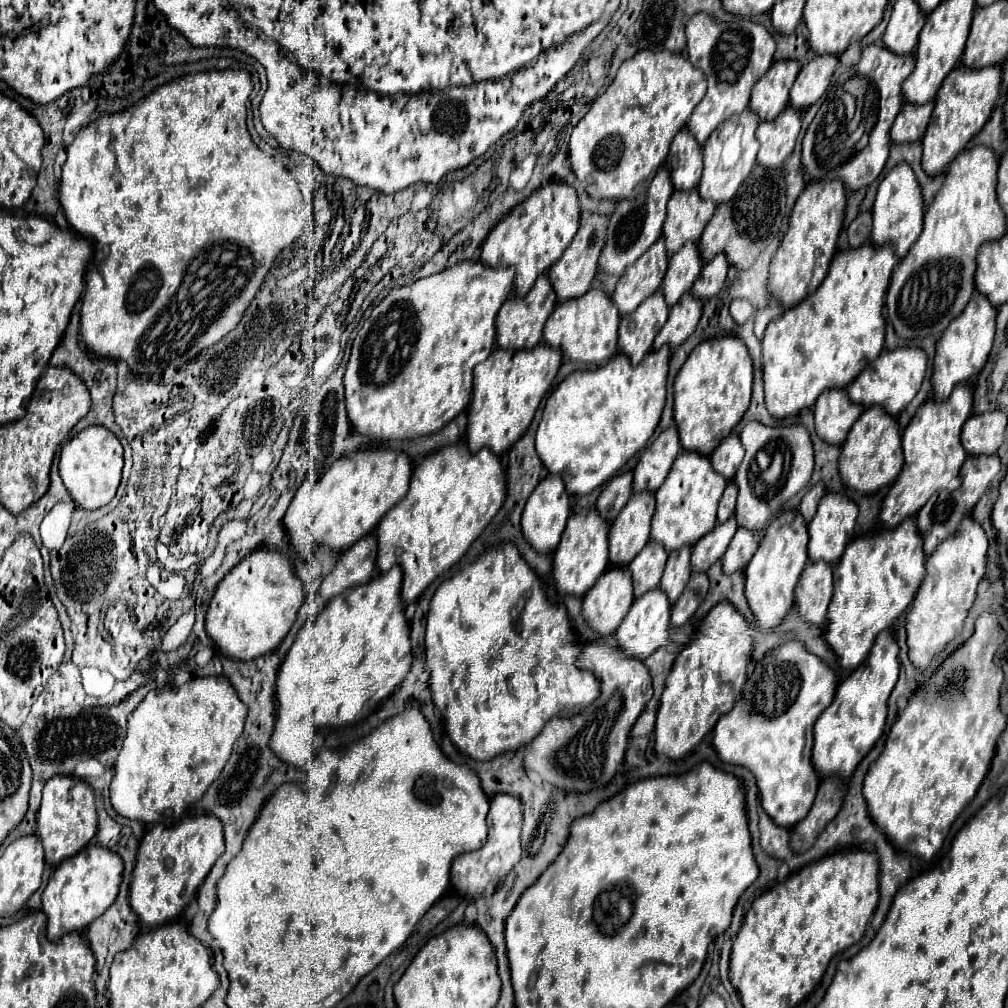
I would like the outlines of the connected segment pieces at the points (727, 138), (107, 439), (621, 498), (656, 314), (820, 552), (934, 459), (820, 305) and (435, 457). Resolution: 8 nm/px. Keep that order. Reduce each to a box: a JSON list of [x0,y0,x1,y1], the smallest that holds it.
[[697,109,759,205],[59,427,123,511],[597,471,633,523],[619,291,669,363],[809,493,857,563],[879,383,973,529],[763,245,897,419],[377,441,505,605]]

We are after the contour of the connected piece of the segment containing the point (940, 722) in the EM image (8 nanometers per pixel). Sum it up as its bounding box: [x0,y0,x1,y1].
[863,613,1007,861]

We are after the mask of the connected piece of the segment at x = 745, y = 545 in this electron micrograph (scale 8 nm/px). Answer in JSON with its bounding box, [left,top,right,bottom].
[721,527,757,575]

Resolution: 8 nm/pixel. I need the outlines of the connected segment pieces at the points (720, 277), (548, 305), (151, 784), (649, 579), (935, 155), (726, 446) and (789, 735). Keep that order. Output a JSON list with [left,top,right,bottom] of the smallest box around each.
[[691,255,729,301],[495,273,557,351],[111,677,247,823],[629,543,667,597],[921,65,1001,175],[711,433,743,481],[713,641,835,827]]

